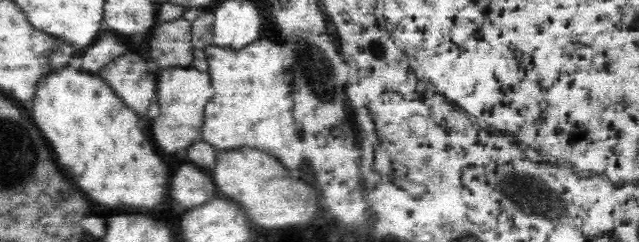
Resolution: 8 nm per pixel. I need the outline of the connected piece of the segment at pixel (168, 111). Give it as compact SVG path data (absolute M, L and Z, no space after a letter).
M193 66L162 69L157 77L155 93L160 113L152 120L150 132L152 132L152 140L156 140L156 144L160 144L162 152L174 154L176 150L188 148L200 140L204 106L214 96L214 90L210 86L208 74L198 71Z

